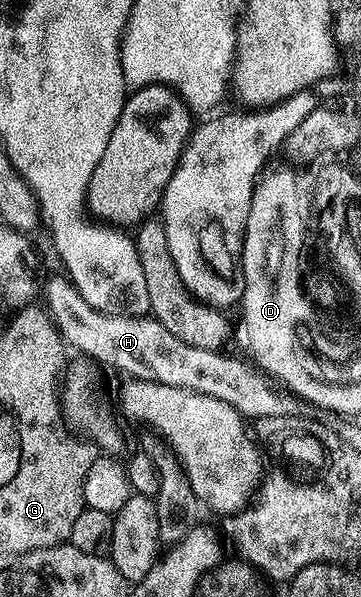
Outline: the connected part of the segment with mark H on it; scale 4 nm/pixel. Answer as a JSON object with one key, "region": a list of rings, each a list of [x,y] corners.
{"region":[[[66,276],[49,278],[47,286],[42,286],[41,297],[42,295],[47,300],[47,316],[72,350],[75,348],[79,352],[77,354],[94,362],[101,361],[105,365],[112,365],[113,368],[127,373],[123,375],[128,378],[136,381],[155,381],[158,385],[181,387],[201,395],[213,395],[213,399],[229,403],[247,419],[273,415],[293,417],[300,412],[300,398],[282,388],[274,389],[258,368],[250,364],[242,365],[237,358],[226,357],[226,352],[223,351],[189,347],[189,343],[181,343],[181,339],[177,339],[177,335],[173,335],[173,331],[166,329],[160,321],[148,316],[121,317],[112,313],[101,313],[89,307],[85,299],[81,299],[81,295],[74,285],[68,282]]]}

